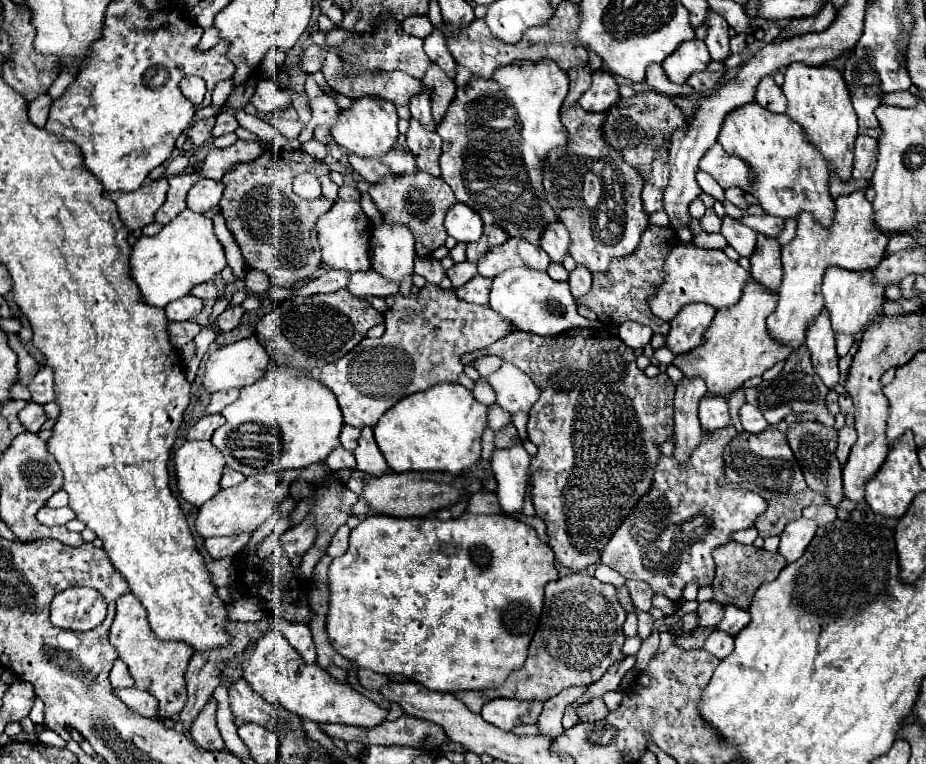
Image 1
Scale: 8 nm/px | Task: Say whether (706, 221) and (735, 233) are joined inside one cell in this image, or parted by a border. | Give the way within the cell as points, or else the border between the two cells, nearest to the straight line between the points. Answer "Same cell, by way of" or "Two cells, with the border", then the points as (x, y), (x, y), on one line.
Two cells, with the border (713, 208), (714, 212), (722, 220), (720, 233)

